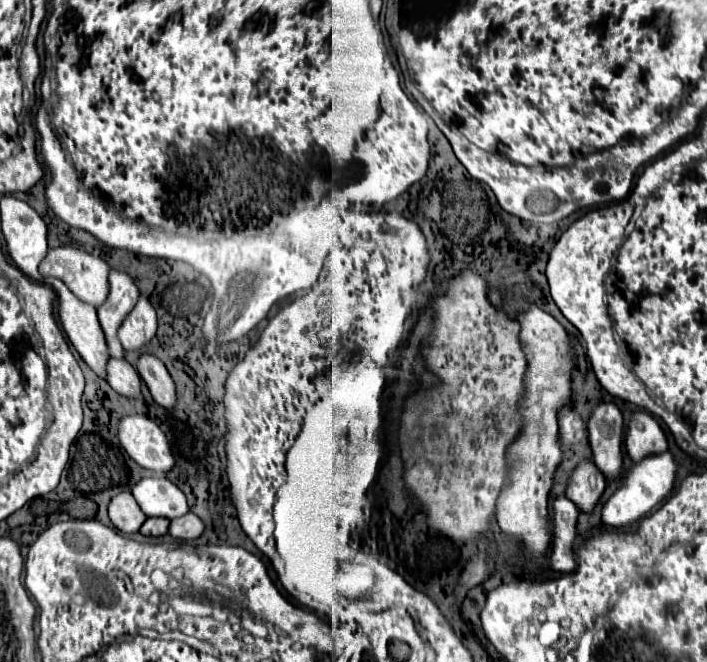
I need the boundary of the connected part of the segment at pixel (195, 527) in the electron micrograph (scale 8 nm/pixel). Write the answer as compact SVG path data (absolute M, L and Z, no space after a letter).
M195 513L181 515L179 519L171 519L169 535L177 539L197 539L203 533L203 523Z

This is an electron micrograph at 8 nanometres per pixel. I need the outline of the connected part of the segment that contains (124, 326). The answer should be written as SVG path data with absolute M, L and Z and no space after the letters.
M139 295L137 305L123 319L119 327L119 341L125 351L139 351L143 345L151 341L157 331L157 315L151 303Z

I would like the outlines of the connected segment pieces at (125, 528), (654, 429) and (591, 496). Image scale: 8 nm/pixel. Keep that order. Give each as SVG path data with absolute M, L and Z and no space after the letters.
M123 491L119 495L115 495L115 499L109 501L109 507L107 507L107 513L109 513L109 519L111 523L125 535L129 533L137 533L139 527L143 525L143 521L147 519L139 505L135 503L135 499L131 497L129 491Z
M635 411L625 431L625 447L633 461L667 451L667 437L647 411Z
M583 459L575 467L575 471L571 473L565 495L581 511L587 511L589 513L589 511L593 511L595 503L603 495L603 489L605 489L605 477L603 477L603 473L599 471L599 467L593 461Z

